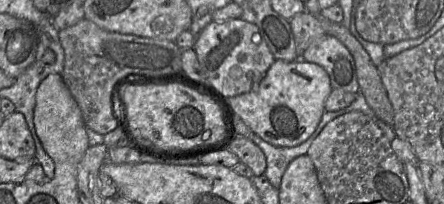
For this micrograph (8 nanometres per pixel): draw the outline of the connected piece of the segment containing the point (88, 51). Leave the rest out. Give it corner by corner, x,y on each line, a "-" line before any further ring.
86,18
58,31
58,37
64,50
61,77
78,104
86,127
101,135
117,128
110,109
110,93
120,79
131,74
186,74
181,65
183,50
174,41
107,31

